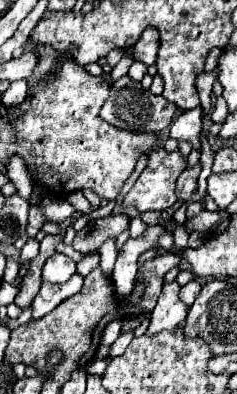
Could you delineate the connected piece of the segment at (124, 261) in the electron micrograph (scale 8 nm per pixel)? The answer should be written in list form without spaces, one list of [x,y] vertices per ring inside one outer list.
[[[150,226],[146,230],[148,236],[140,236],[140,238],[130,238],[124,246],[124,250],[118,254],[118,260],[116,260],[116,266],[114,266],[114,272],[112,272],[112,280],[114,280],[114,296],[122,302],[132,284],[134,284],[134,278],[136,278],[136,272],[138,272],[138,256],[146,250],[150,250],[154,244],[158,244],[160,240],[160,246],[164,246],[168,252],[174,250],[174,240],[172,236],[166,236],[162,232],[160,226]]]

